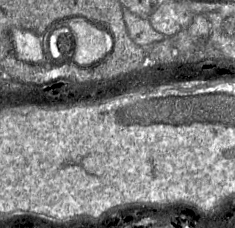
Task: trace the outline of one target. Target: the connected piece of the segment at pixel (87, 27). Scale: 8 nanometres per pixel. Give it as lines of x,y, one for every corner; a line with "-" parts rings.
82,17
71,18
65,24
70,29
72,50
63,54
79,67
98,63
112,51
113,36
108,30

